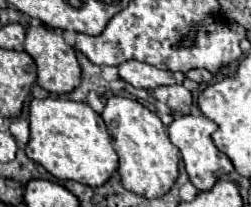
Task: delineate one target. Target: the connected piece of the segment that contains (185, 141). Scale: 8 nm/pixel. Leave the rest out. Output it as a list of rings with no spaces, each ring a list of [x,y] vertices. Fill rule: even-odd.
[[[181,115],[181,117],[177,117],[177,119],[167,127],[171,143],[173,143],[175,147],[179,147],[179,151],[181,151],[181,157],[183,157],[185,171],[187,171],[187,175],[189,175],[189,181],[191,181],[199,191],[211,189],[219,177],[229,175],[229,173],[233,171],[231,159],[229,159],[225,153],[221,153],[221,151],[215,147],[213,139],[211,139],[211,133],[213,133],[215,129],[217,129],[217,125],[215,125],[211,119],[203,117],[203,115],[199,115],[199,117]]]

